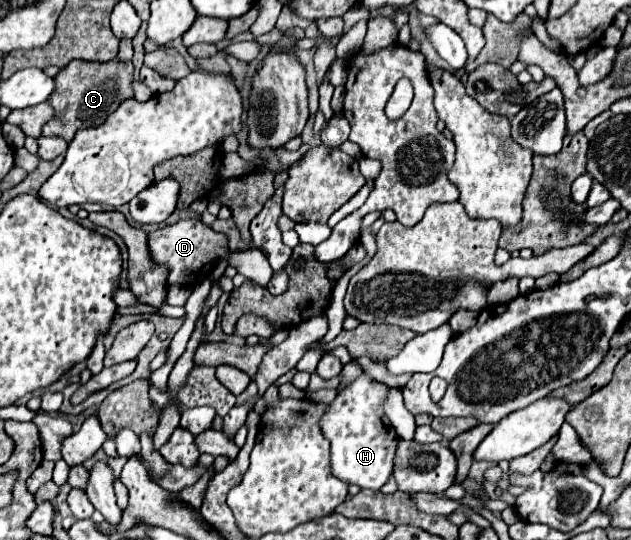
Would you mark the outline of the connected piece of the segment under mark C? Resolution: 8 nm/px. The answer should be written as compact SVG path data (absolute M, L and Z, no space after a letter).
M112 59L108 63L92 63L92 61L72 61L66 65L56 77L56 89L50 95L50 103L56 115L44 125L44 137L62 137L64 141L72 141L76 131L82 127L98 127L118 109L120 101L132 99L132 77L134 67L132 61Z

